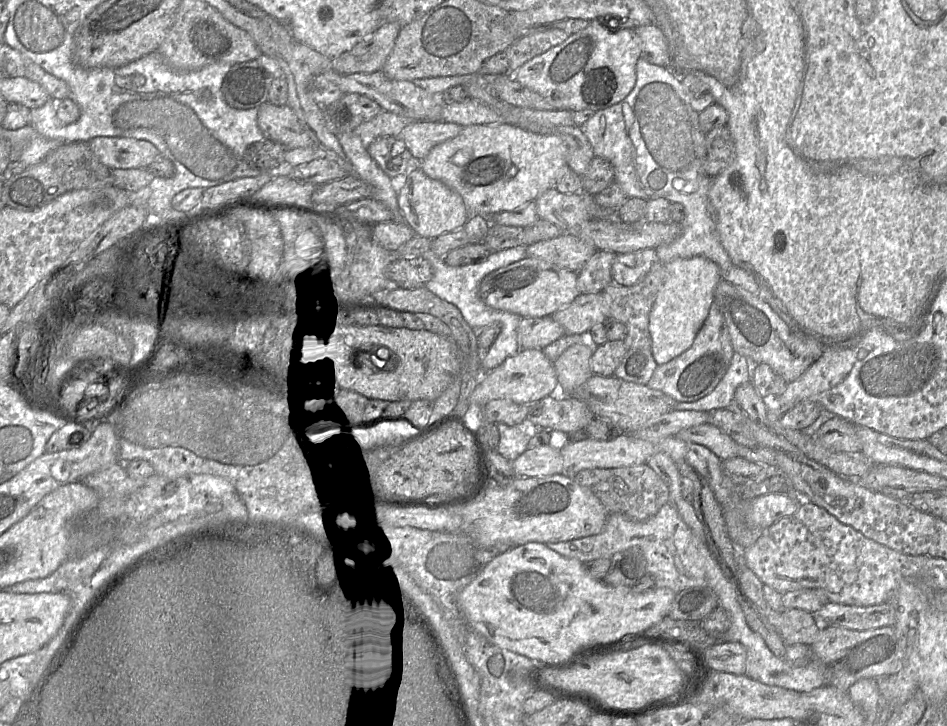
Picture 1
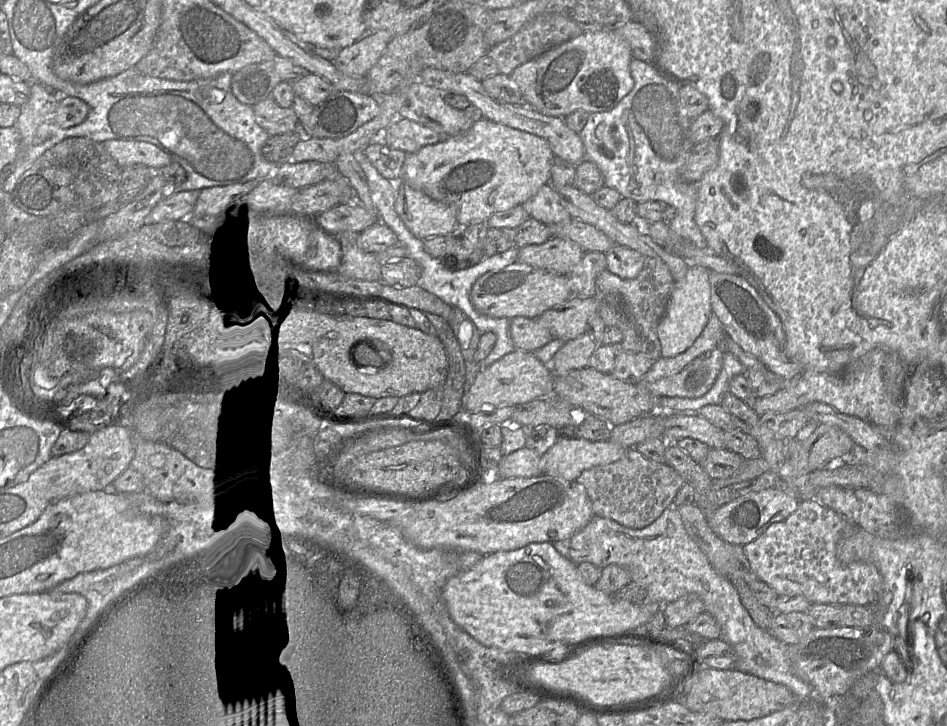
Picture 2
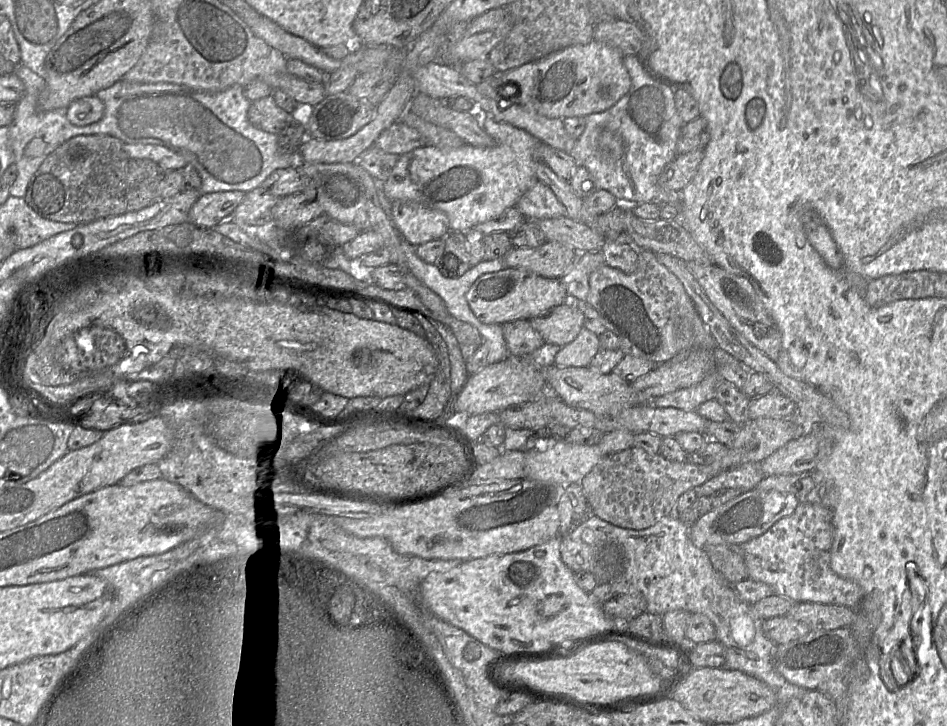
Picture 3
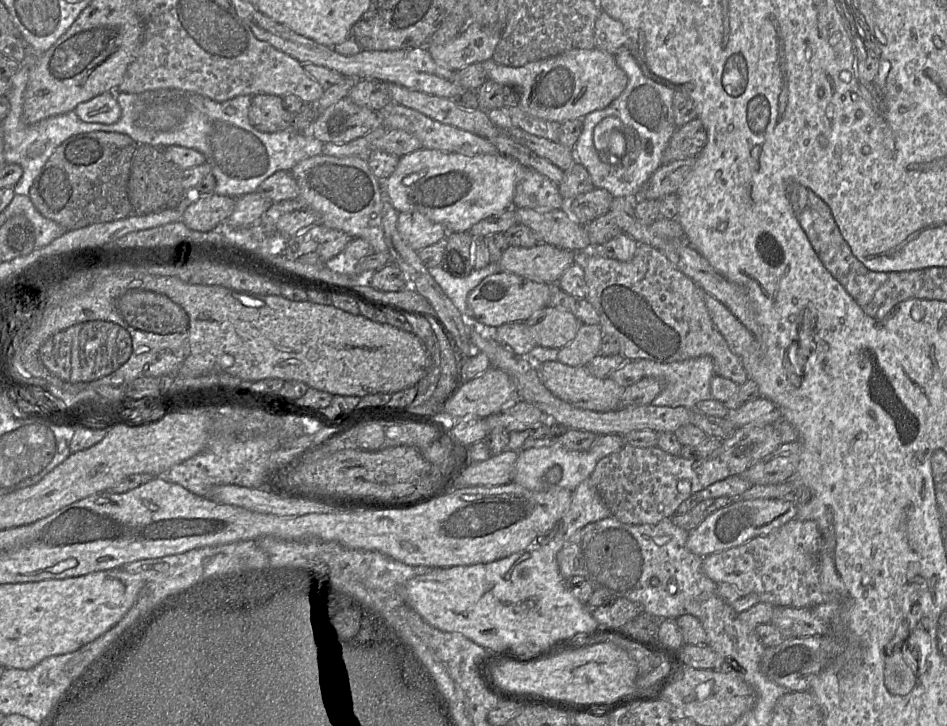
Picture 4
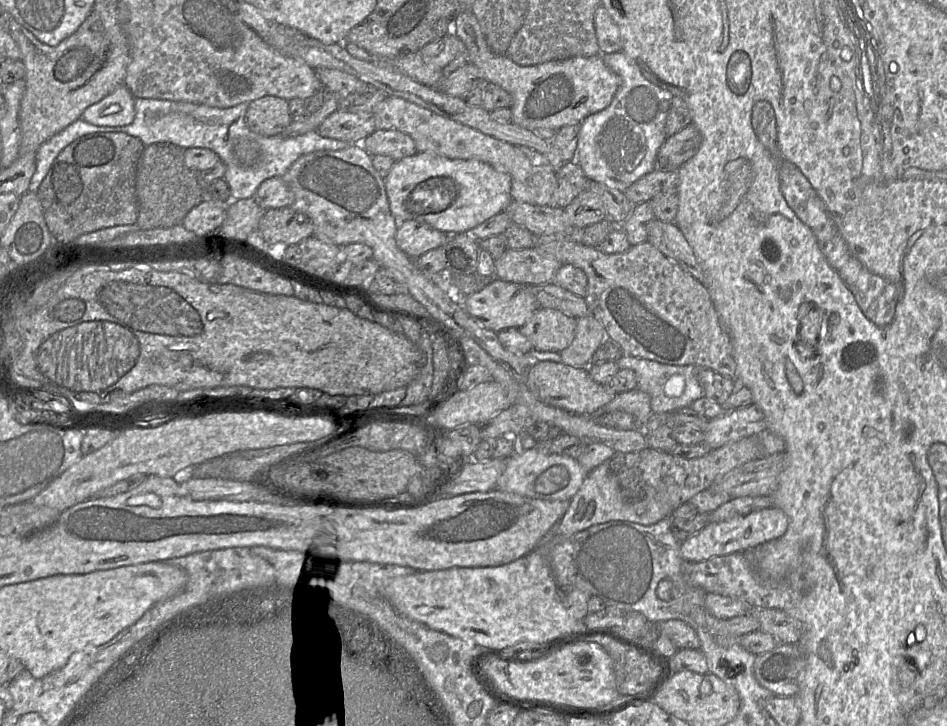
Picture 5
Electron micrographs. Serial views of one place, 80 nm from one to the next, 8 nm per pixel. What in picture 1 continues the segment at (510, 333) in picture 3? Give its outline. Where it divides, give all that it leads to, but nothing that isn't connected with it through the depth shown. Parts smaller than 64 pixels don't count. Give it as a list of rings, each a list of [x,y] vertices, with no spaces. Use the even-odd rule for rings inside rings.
[[[551,316],[521,317],[517,332],[520,349],[540,350],[566,334]]]

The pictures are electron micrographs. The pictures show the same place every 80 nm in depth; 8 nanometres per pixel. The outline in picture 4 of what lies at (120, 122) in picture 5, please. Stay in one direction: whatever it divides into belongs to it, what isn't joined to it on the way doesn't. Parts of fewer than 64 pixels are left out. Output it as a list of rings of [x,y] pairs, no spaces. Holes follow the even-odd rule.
[[[107,92],[79,103],[73,110],[77,117],[87,123],[112,124],[119,120],[121,108],[116,92]]]

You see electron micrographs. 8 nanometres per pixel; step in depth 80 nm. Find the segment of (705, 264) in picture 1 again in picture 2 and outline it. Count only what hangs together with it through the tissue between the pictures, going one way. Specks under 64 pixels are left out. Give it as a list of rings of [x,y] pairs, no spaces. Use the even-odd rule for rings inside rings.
[[[689,265],[686,275],[675,282],[665,314],[658,326],[661,357],[671,358],[693,345],[712,315],[710,270],[700,265]]]

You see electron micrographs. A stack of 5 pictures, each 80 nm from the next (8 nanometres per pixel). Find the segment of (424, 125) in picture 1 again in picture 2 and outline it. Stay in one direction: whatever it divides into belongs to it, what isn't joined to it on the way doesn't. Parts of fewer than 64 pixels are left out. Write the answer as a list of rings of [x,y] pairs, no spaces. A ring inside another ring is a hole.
[[[398,117],[382,133],[381,141],[390,148],[413,153],[441,141],[444,136],[436,130],[407,118]]]

